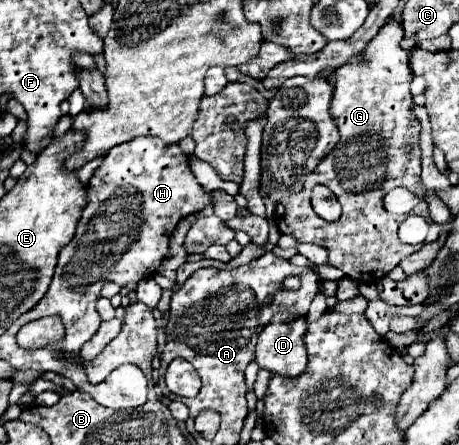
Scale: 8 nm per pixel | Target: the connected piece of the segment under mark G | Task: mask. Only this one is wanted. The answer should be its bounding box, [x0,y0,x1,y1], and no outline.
[274,19,426,283]

